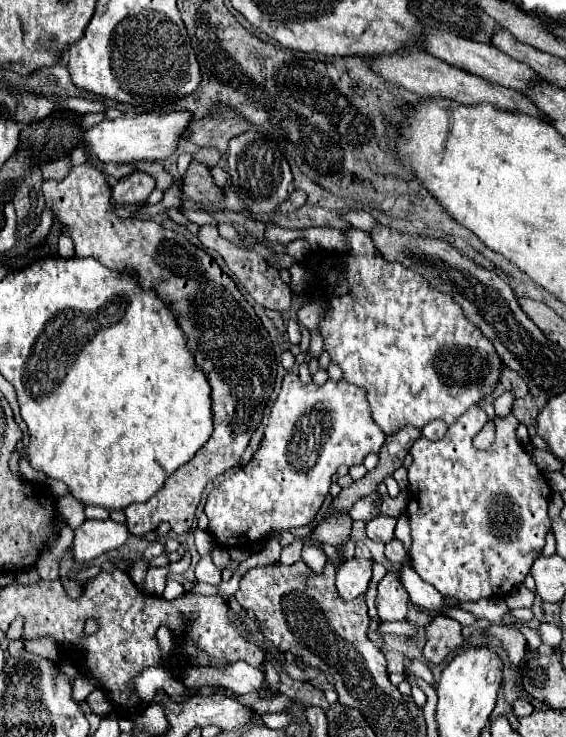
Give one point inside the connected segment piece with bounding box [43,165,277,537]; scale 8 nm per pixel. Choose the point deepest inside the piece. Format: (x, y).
(229, 344)

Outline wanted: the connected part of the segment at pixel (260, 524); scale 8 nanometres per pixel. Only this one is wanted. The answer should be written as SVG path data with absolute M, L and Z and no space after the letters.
M287 373L279 397L271 407L265 437L257 453L233 477L215 485L215 489L207 497L205 503L205 515L209 517L207 533L213 535L221 547L245 547L249 543L263 541L265 537L271 537L277 531L309 525L329 493L335 471L341 465L347 467L361 465L365 455L379 453L383 441L385 433L377 423L373 423L369 403L361 387L355 387L345 381L327 381L321 387L313 383L303 385L297 373Z

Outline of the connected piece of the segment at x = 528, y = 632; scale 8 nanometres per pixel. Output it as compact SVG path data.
M517 621L517 623L509 623L509 625L515 627L515 629L519 629L519 631L523 633L529 649L537 649L537 647L541 645L541 639L539 639L539 635L537 635L535 629L529 629L525 623L519 623L519 621Z

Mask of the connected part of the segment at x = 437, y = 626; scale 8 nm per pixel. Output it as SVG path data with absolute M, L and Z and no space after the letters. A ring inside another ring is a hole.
M445 615L435 617L427 629L425 629L427 643L423 647L423 657L427 659L429 665L439 665L443 663L449 653L457 651L457 647L463 645L463 635L461 635L461 625Z

